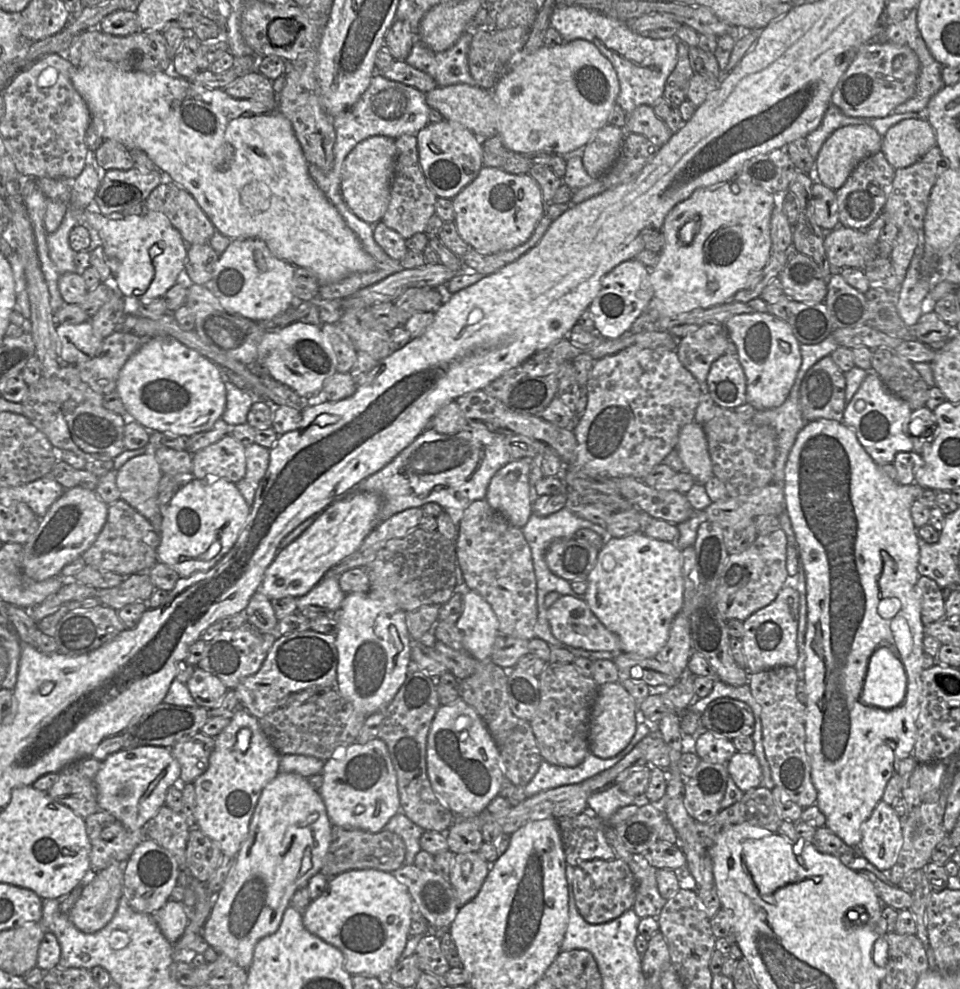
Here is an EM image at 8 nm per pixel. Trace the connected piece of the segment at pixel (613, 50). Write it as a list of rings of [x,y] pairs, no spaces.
[[[556,6],[550,16],[549,26],[562,36],[565,42],[584,39],[593,43],[601,53],[611,62],[619,81],[617,104],[629,116],[638,106],[654,103],[663,97],[664,86],[668,76],[677,63],[678,42],[675,37],[652,39],[633,32],[626,22],[612,18],[602,12],[591,10],[583,6]]]

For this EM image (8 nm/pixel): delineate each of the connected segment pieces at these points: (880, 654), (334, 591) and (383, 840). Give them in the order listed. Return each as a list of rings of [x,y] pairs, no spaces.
[[[881,646],[869,659],[861,692],[861,700],[869,706],[891,709],[902,703],[906,695],[904,662]]]
[[[337,575],[324,576],[307,594],[297,598],[297,609],[303,610],[308,606],[321,606],[332,612],[338,612],[346,597],[346,593],[340,588],[339,577]]]
[[[333,825],[329,849],[319,873],[331,878],[353,869],[371,868],[392,872],[404,865],[405,854],[404,841],[389,830],[383,829],[378,833],[372,833],[362,829],[344,829]]]

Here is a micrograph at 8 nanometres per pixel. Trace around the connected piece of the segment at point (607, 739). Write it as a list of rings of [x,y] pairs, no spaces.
[[[619,682],[600,686],[589,716],[589,751],[600,759],[615,757],[630,743],[639,721],[634,699]]]

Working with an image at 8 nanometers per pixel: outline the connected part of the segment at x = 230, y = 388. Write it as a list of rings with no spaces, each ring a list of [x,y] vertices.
[[[223,373],[222,379],[226,388],[226,408],[221,416],[230,427],[247,422],[248,412],[255,402],[255,398],[249,391],[239,389],[230,382],[228,376]]]

